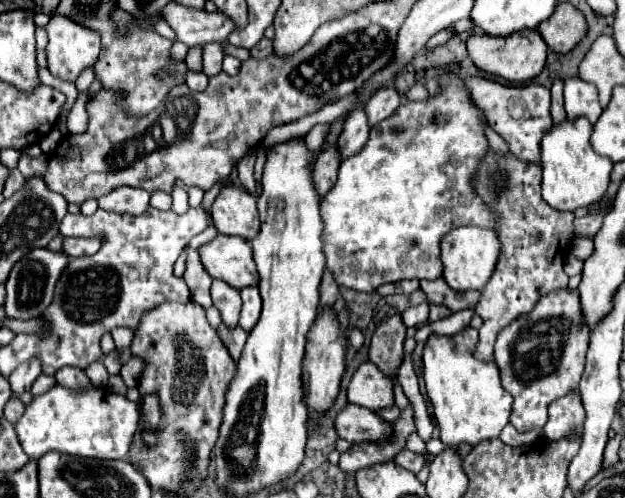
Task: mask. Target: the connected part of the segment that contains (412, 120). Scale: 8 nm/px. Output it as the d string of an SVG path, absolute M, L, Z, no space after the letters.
M441 75L443 93L429 101L405 101L379 125L371 127L367 145L353 157L341 161L333 189L323 197L323 253L326 268L339 285L373 293L379 285L401 279L437 279L443 273L439 241L455 227L477 225L495 229L495 215L475 197L471 173L489 149L483 135L481 111L473 105L463 79Z

